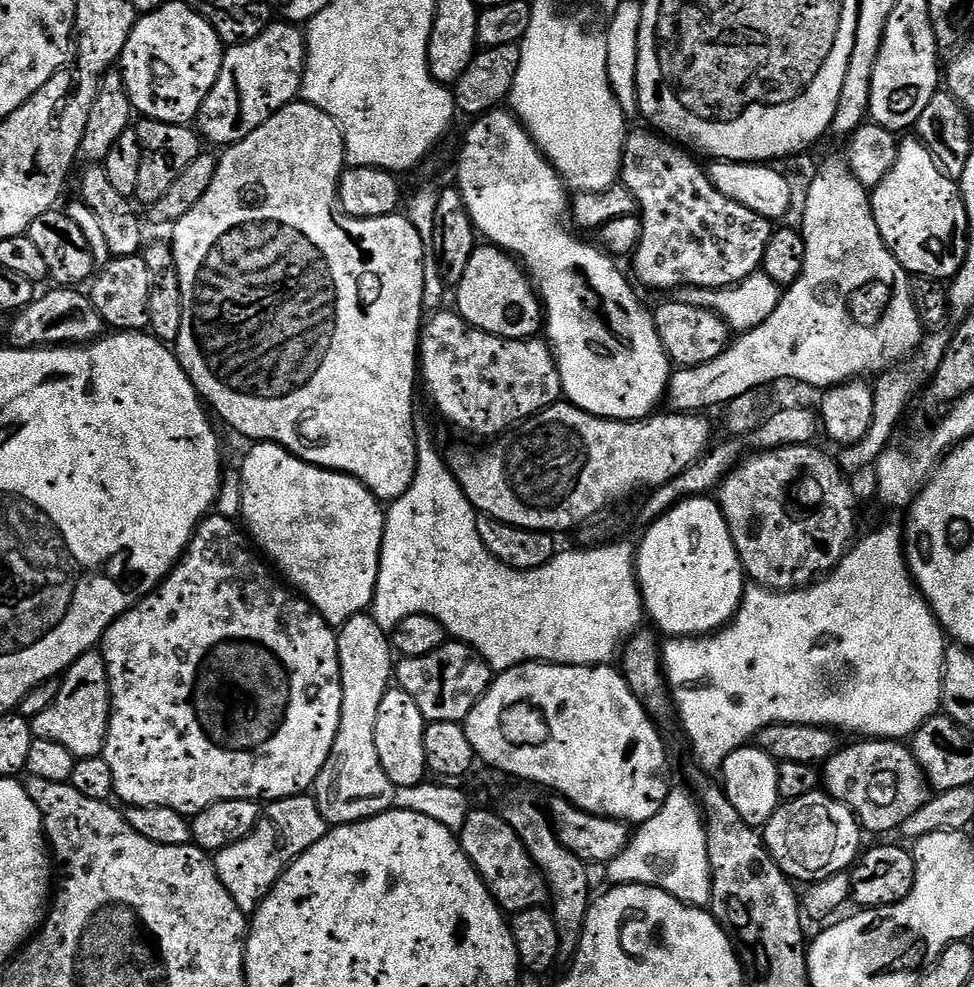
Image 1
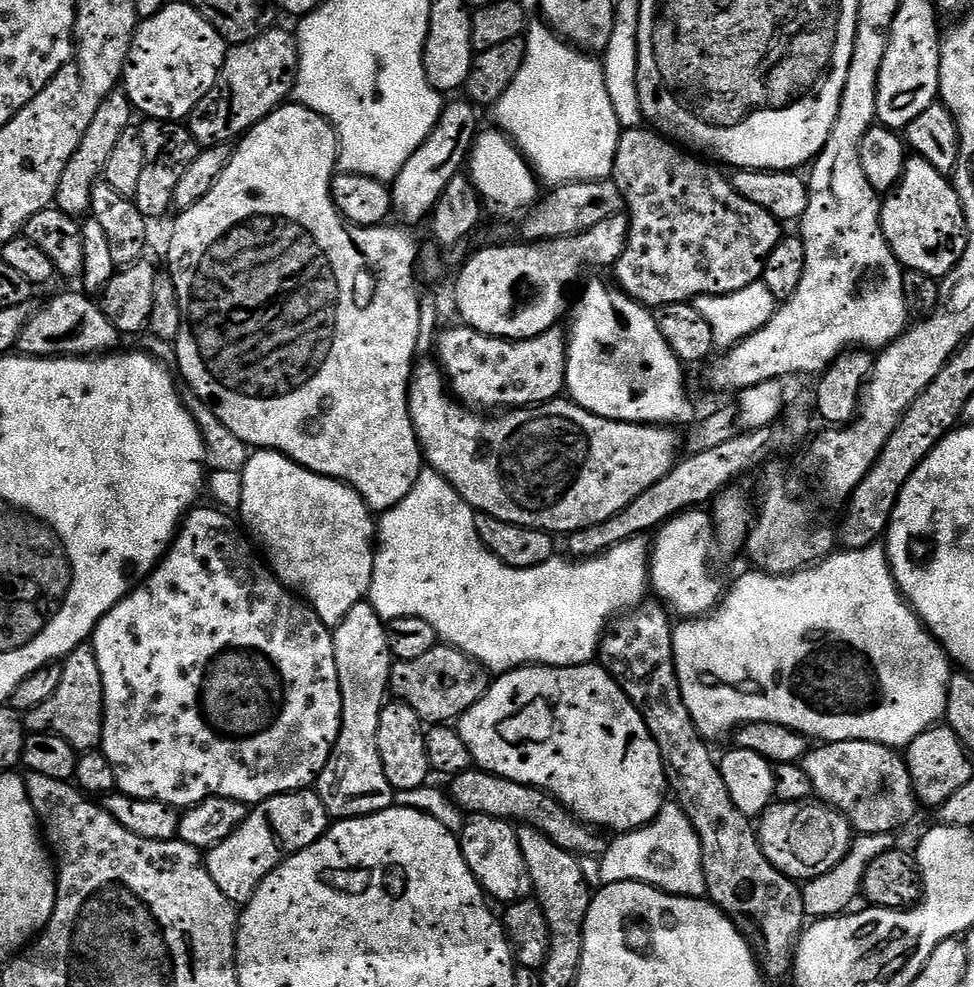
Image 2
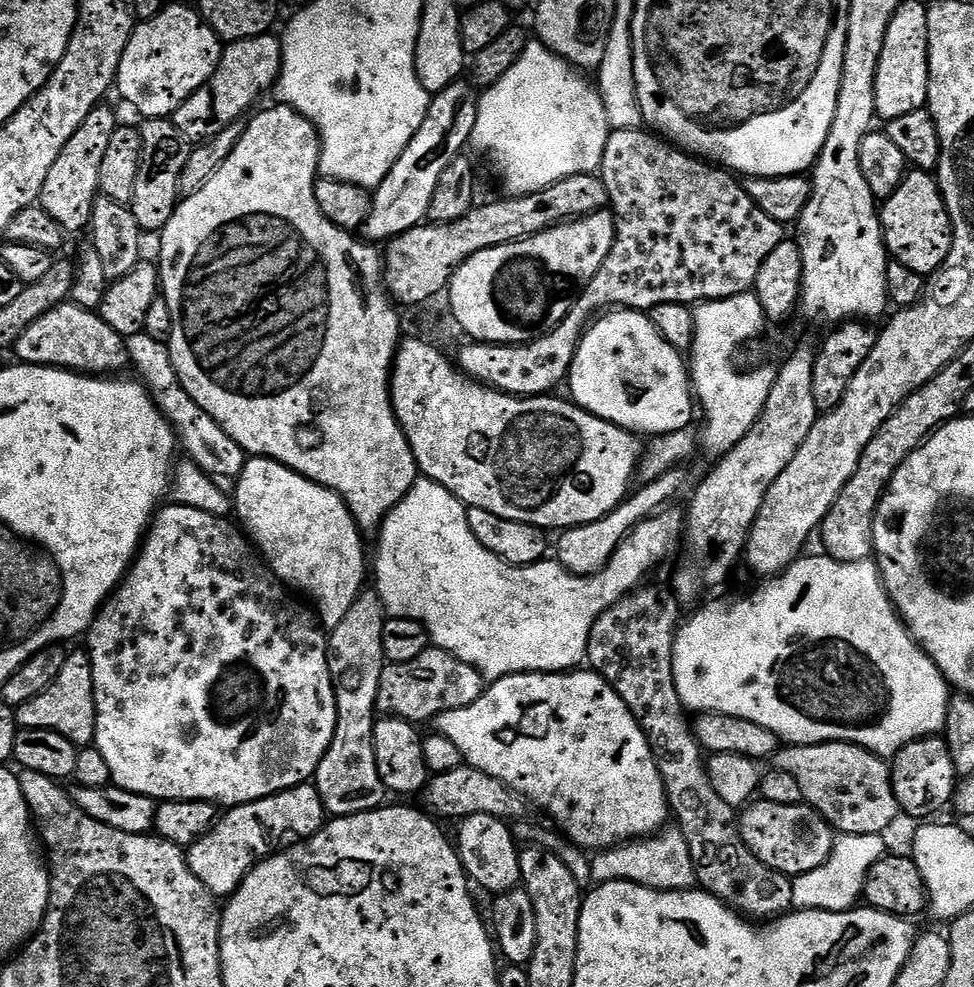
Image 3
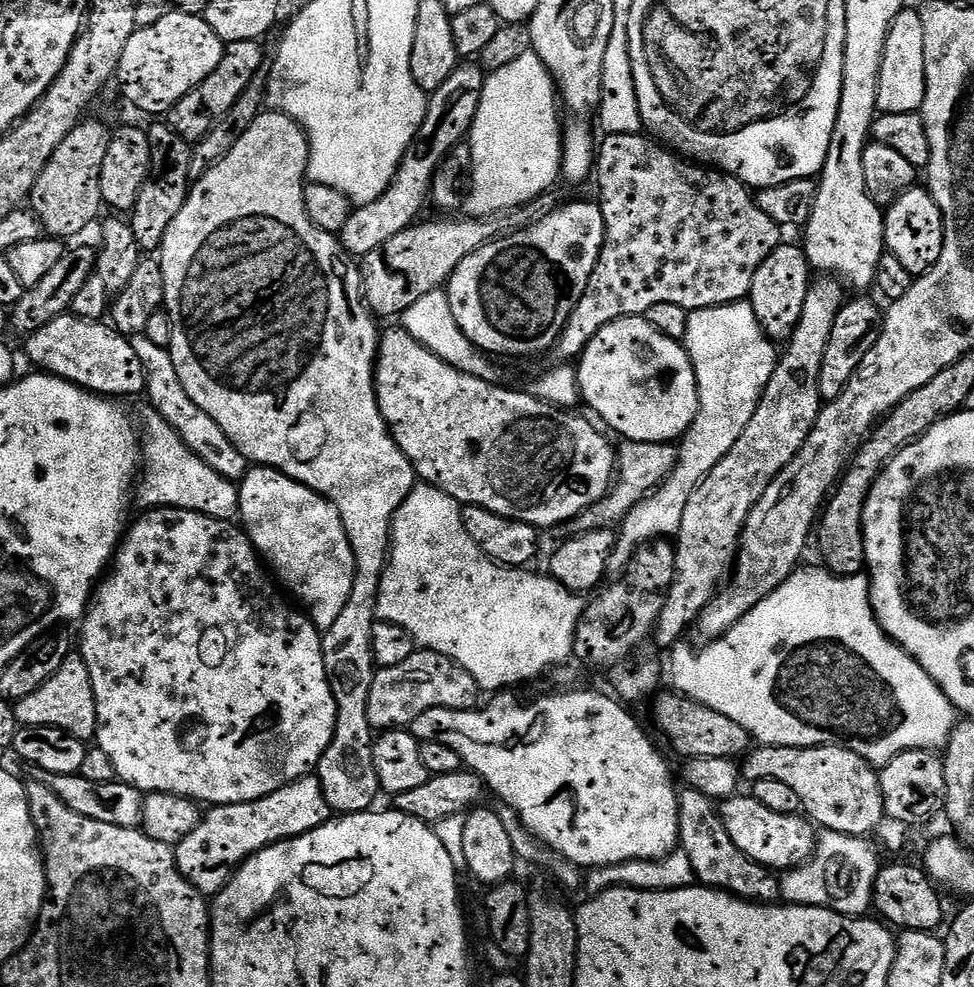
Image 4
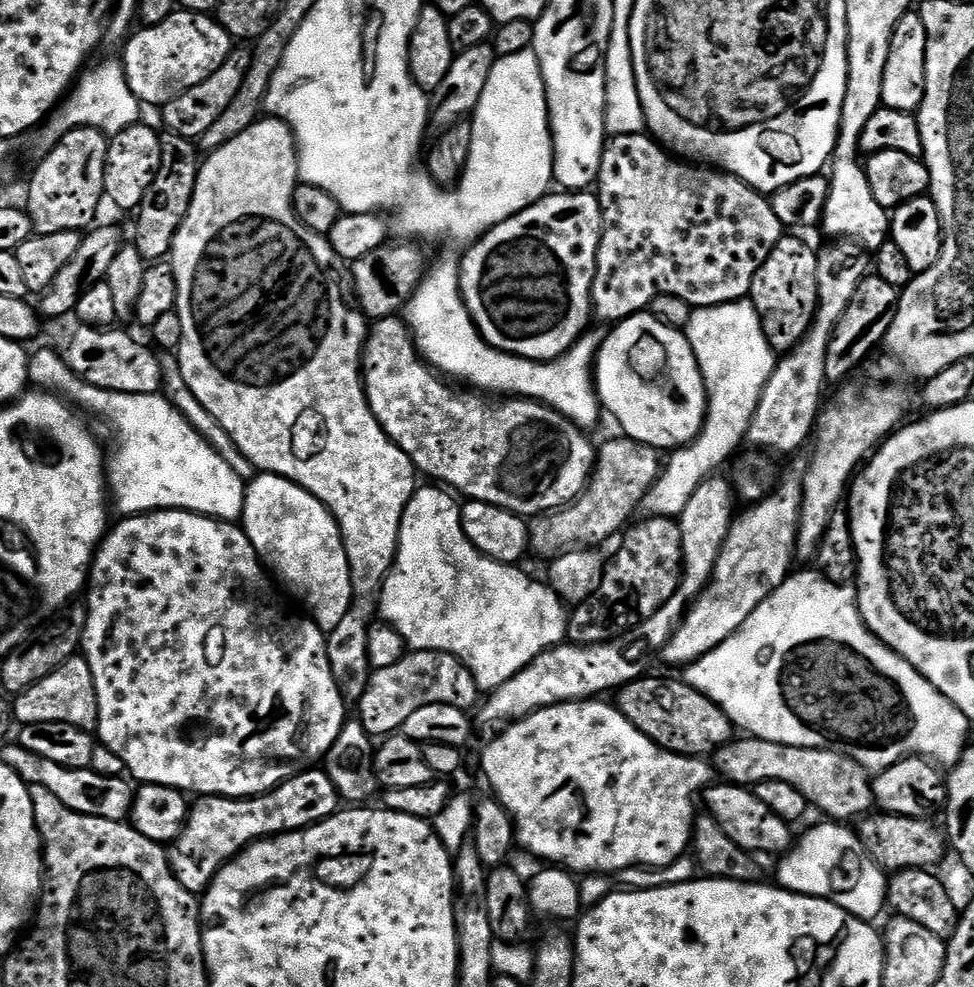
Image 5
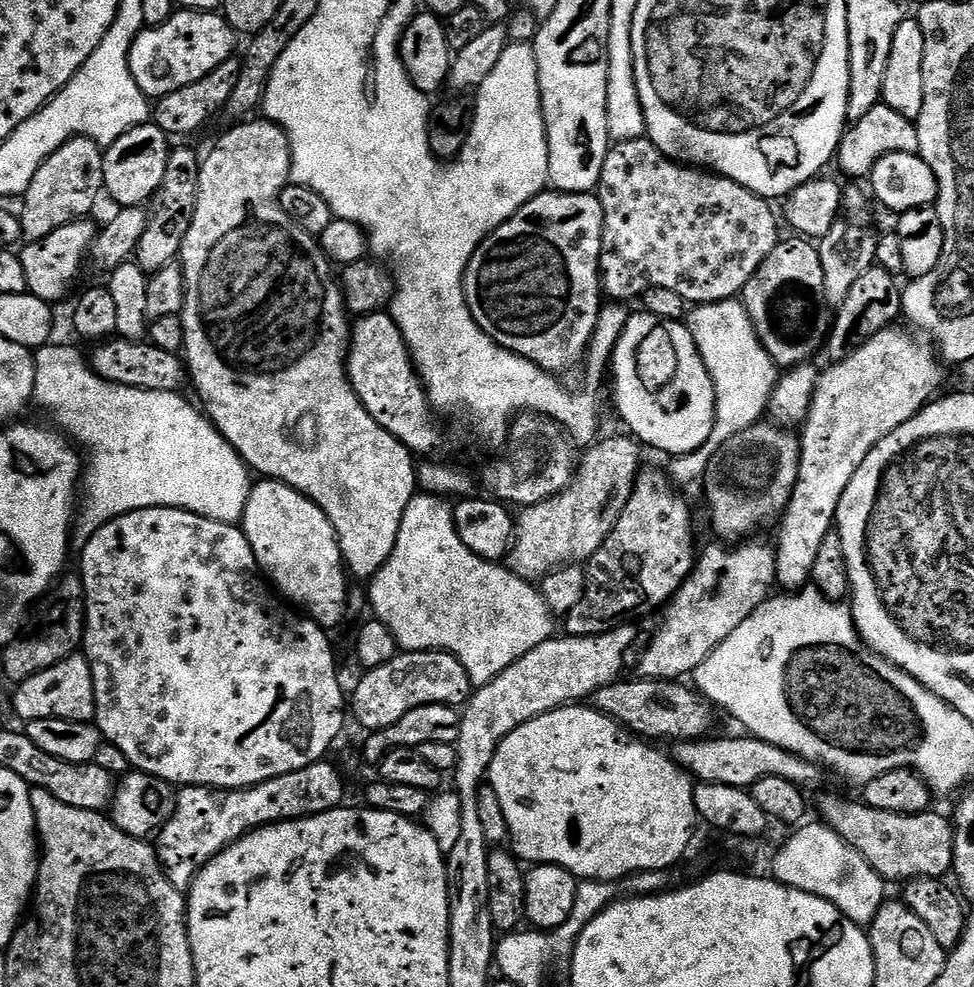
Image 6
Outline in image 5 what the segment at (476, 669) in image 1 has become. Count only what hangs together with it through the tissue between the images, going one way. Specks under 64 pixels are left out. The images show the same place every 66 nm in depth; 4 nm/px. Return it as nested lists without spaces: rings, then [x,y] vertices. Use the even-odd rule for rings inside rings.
[[[409,651],[401,660],[394,662],[394,666],[375,669],[369,675],[366,690],[358,702],[358,719],[369,736],[387,738],[399,733],[406,718],[410,718],[414,710],[422,710],[422,706],[445,704],[472,710],[477,707],[481,696],[470,670],[456,656],[445,652]]]

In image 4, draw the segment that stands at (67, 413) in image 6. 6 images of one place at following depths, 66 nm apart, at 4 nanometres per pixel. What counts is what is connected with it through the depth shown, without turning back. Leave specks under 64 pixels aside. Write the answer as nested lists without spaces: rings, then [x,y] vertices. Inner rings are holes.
[[[157,414],[142,420],[142,479],[138,500],[149,509],[185,508],[219,520],[235,521],[240,515],[240,490],[233,481],[216,473],[184,444],[183,438]]]

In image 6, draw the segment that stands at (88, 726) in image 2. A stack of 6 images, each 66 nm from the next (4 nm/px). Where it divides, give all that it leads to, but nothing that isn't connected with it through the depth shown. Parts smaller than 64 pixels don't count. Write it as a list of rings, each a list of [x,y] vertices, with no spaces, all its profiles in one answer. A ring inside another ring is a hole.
[[[77,654],[66,658],[62,662],[58,662],[58,666],[50,666],[50,670],[42,670],[40,674],[34,674],[30,678],[26,678],[21,684],[15,685],[14,691],[16,693],[12,696],[12,708],[21,716],[21,721],[27,722],[30,720],[37,720],[38,718],[66,718],[67,720],[77,720],[78,722],[92,722],[96,718],[96,699],[94,698],[94,678],[92,677],[92,671],[88,665],[88,660],[82,654]]]

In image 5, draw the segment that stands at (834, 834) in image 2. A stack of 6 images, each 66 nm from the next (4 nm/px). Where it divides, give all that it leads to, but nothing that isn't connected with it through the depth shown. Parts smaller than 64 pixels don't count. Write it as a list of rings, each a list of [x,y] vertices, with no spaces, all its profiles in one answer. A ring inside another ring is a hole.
[[[727,782],[713,783],[711,786],[703,789],[704,804],[707,815],[713,816],[726,830],[726,838],[730,838],[742,849],[753,854],[759,852],[776,852],[783,854],[792,847],[794,843],[793,825],[787,824],[774,810],[769,810],[762,802],[758,802],[755,791],[751,787],[730,784]]]

